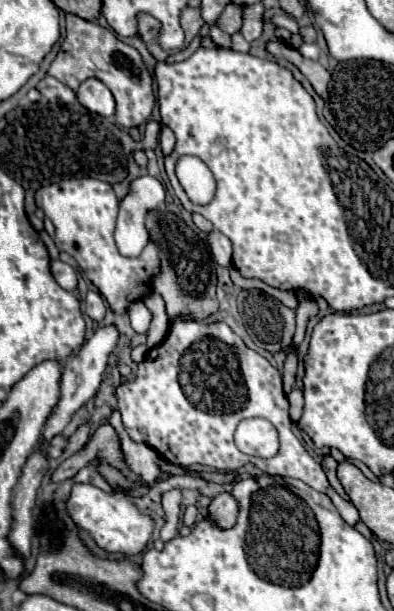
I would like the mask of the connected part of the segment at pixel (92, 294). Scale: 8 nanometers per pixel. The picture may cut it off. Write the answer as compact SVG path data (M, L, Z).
M89 290L87 298L85 298L85 312L87 312L87 316L91 320L95 320L95 322L101 322L105 318L105 310L107 308L105 308L103 296L99 292L95 292L95 290Z

